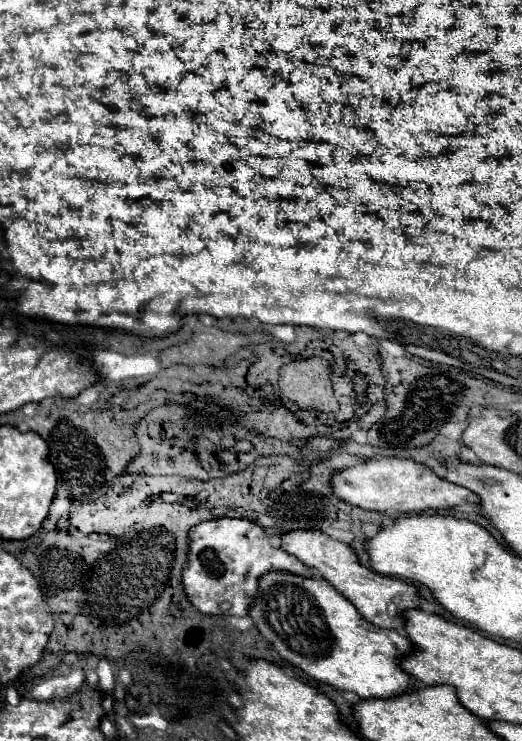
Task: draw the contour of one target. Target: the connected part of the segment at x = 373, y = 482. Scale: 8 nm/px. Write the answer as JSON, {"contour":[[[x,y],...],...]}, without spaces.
{"contour":[[[370,457],[364,463],[356,463],[332,475],[330,479],[332,493],[356,507],[370,511],[398,511],[404,515],[422,513],[426,509],[446,509],[462,503],[478,503],[476,495],[468,489],[458,487],[440,479],[432,469],[422,463],[398,457]]]}

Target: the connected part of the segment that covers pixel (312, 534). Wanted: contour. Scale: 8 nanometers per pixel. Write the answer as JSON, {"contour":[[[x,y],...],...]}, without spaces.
{"contour":[[[296,529],[278,535],[278,539],[280,539],[280,547],[286,553],[298,557],[316,575],[324,577],[336,591],[340,591],[348,601],[356,605],[356,609],[364,619],[368,619],[378,627],[402,629],[404,623],[402,611],[418,607],[418,595],[414,585],[366,569],[364,565],[358,563],[358,557],[352,553],[352,549],[346,543],[340,543],[318,529]]]}

